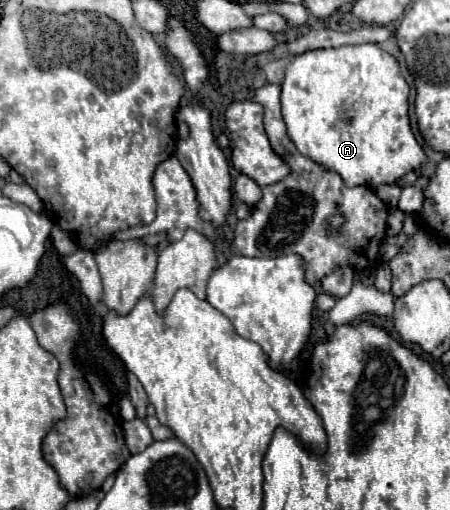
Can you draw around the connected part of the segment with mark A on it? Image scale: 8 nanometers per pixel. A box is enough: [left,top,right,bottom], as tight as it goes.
[280,43,428,187]

